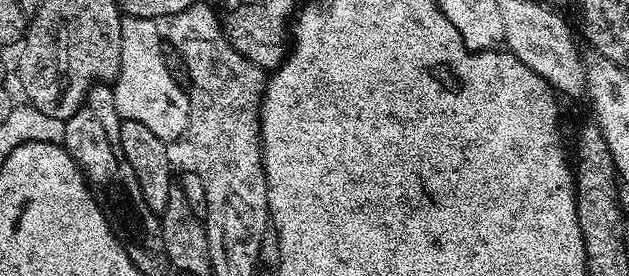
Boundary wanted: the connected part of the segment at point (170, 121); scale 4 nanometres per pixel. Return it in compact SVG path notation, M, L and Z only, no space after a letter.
M123 16L120 35L122 67L118 70L114 95L121 120L143 122L157 138L167 143L181 140L189 119L188 94L176 83L166 65L162 51L164 40L157 30L155 18Z

